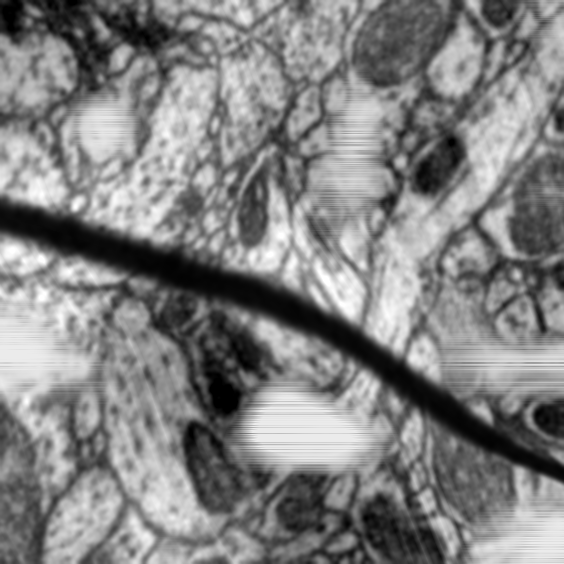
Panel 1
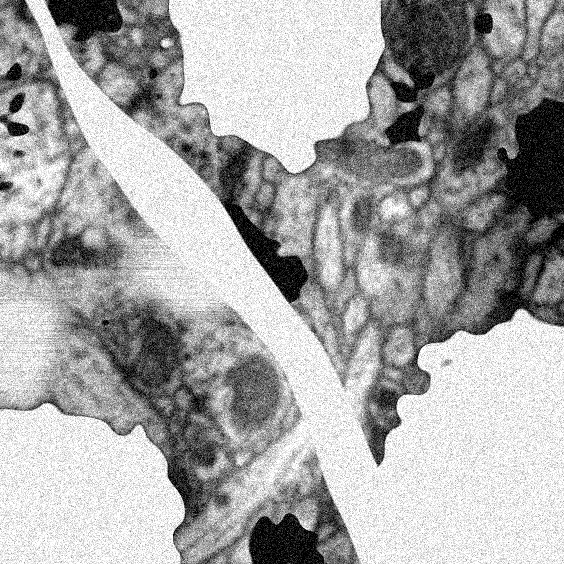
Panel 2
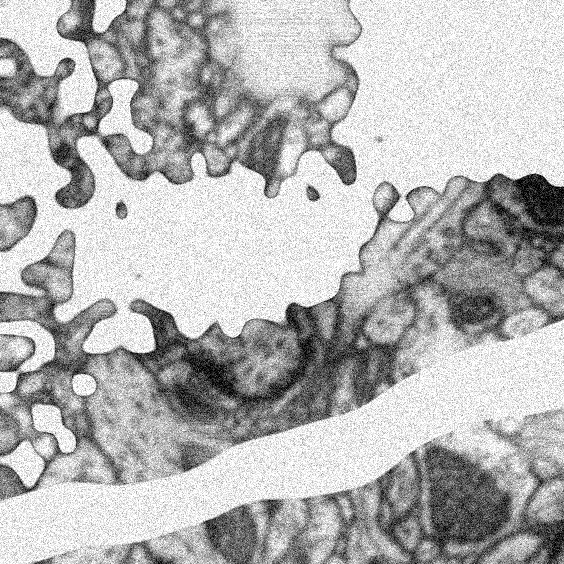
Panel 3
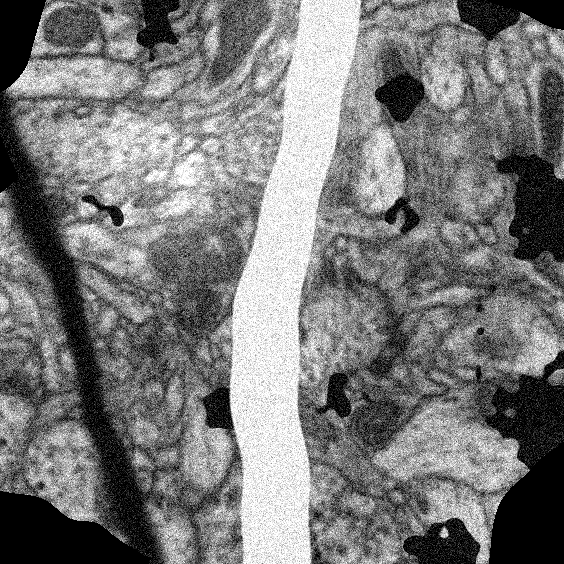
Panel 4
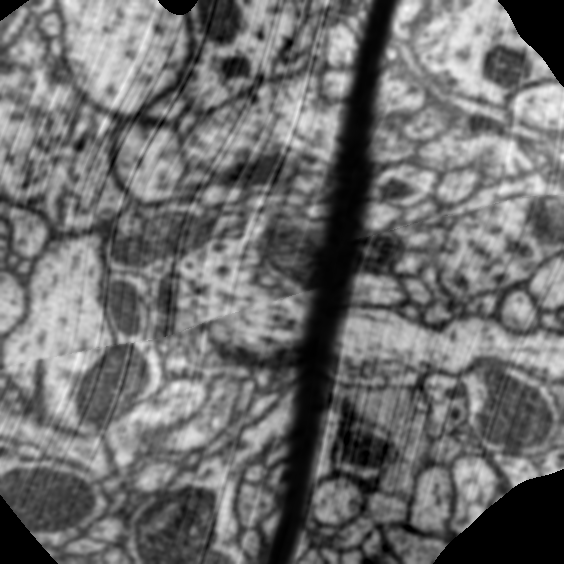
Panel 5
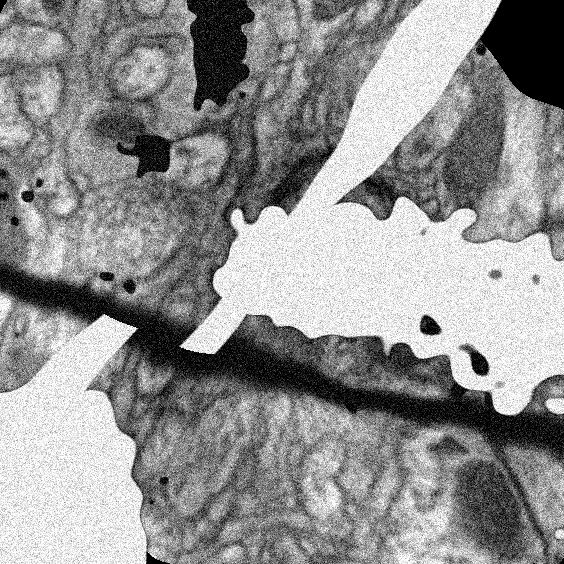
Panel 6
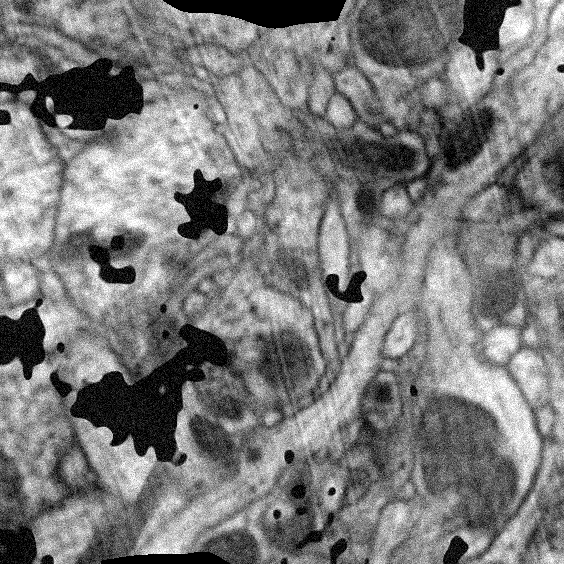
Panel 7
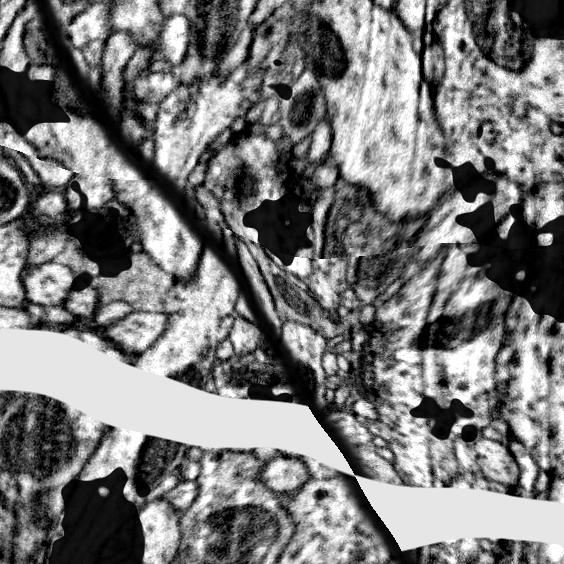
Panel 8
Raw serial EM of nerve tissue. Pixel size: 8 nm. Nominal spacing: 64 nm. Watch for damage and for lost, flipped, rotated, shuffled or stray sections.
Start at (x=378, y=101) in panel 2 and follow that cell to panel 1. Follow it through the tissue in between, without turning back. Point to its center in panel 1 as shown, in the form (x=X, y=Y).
(x=334, y=101)

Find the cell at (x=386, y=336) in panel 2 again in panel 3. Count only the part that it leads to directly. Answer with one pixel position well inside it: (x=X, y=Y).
(x=391, y=318)

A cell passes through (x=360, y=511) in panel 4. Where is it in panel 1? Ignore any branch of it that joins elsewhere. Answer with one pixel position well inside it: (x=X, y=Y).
(x=86, y=418)

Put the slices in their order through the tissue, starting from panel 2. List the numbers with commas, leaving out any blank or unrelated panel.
2, 7, 8, 1, 3, 5, 6, 4

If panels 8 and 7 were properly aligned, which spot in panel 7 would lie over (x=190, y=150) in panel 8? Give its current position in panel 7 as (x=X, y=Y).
(x=334, y=396)

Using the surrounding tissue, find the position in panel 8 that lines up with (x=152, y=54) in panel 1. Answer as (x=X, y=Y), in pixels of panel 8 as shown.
(x=459, y=563)

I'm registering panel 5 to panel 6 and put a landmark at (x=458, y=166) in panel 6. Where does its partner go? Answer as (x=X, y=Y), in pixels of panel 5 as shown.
(x=131, y=385)

